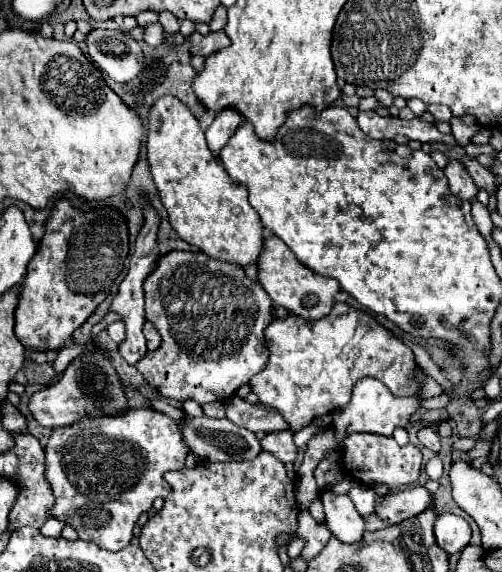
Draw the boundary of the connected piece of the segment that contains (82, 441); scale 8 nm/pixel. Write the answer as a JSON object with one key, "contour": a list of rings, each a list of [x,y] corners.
{"contour":[[[131,408],[125,414],[85,416],[69,428],[53,428],[45,446],[45,480],[51,486],[55,504],[49,508],[51,518],[77,530],[79,538],[87,538],[105,550],[121,550],[131,544],[133,528],[141,514],[153,508],[155,498],[167,498],[173,490],[165,482],[163,474],[169,470],[181,470],[185,466],[187,448],[181,440],[179,424],[149,408]]]}

